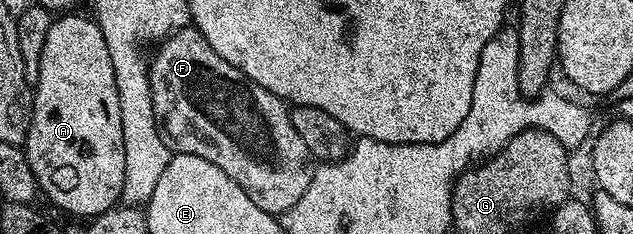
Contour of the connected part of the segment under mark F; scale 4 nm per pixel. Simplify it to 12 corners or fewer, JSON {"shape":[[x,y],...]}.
{"shape":[[193,25],[157,44],[177,154],[281,217],[316,167],[291,108]]}

